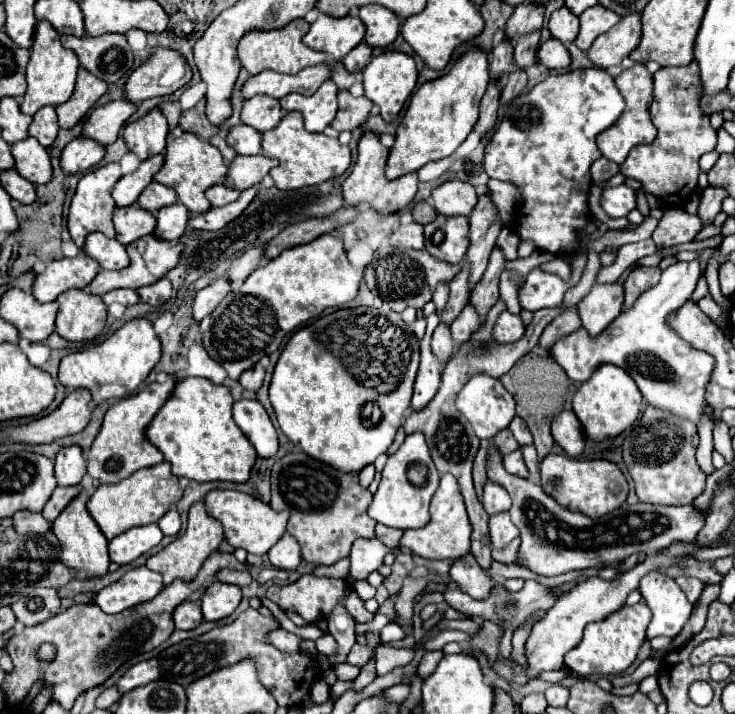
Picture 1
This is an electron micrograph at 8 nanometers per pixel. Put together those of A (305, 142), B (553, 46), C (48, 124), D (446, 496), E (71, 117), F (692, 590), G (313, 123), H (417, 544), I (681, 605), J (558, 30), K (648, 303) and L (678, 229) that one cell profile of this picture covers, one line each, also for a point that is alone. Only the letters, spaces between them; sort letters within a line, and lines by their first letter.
A
B
C
D H
E
F
G
I
J
K
L

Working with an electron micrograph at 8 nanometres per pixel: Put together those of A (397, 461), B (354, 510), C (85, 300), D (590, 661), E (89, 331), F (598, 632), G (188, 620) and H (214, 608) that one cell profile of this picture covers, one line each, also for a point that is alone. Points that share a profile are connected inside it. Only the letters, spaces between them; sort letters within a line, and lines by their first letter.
A
B
C E
D F
G
H

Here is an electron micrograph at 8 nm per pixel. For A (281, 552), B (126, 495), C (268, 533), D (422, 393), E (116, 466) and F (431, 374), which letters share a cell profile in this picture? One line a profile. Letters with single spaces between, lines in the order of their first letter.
A
B
C
D F
E

